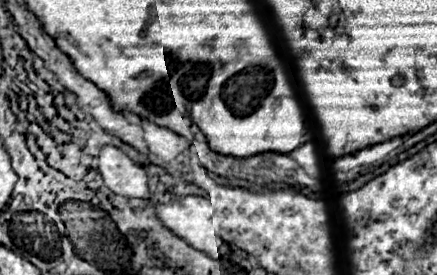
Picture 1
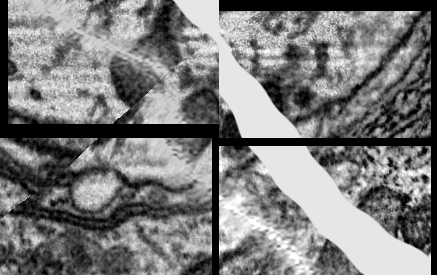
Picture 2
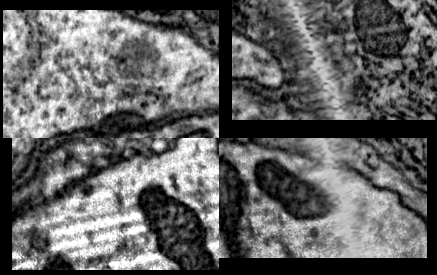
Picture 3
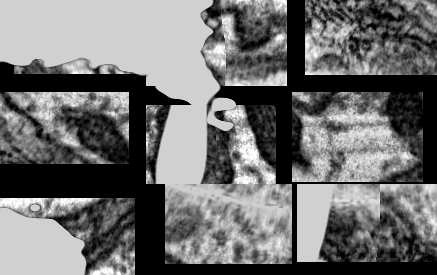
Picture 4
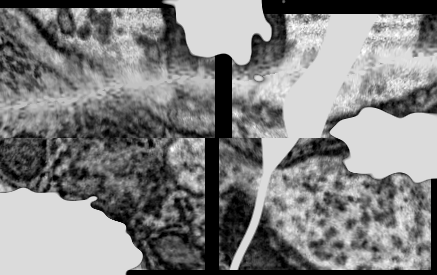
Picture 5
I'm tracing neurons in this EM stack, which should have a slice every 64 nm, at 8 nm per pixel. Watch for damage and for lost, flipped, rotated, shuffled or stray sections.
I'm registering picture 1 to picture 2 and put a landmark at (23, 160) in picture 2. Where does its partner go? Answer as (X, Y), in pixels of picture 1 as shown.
(367, 156)

